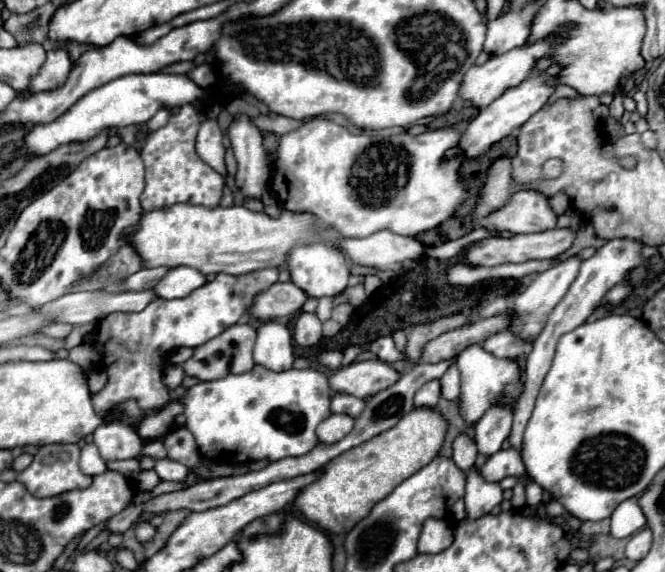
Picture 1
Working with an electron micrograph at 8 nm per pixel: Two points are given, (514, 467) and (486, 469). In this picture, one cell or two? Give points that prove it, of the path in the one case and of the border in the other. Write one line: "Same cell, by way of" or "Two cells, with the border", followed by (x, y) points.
Same cell, by way of (511, 458)

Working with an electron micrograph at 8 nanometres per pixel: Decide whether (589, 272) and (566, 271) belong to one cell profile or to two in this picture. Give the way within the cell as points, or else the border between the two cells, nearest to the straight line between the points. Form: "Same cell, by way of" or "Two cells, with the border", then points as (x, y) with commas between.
Two cells, with the border (533, 340), (536, 340), (536, 337), (542, 332), (548, 315), (560, 303), (568, 292), (570, 285), (576, 280), (581, 261)

